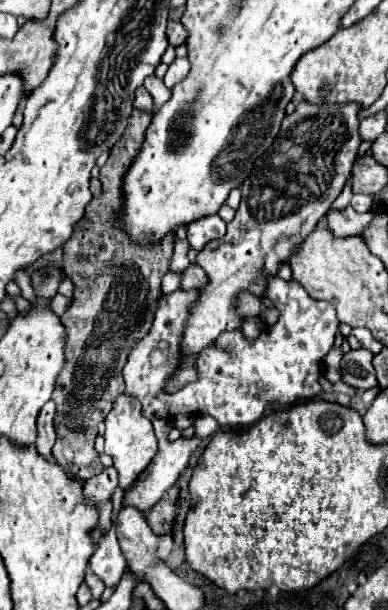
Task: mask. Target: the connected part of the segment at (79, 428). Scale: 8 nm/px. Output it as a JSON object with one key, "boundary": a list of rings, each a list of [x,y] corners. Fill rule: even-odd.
{"boundary":[[[132,110],[124,134],[112,146],[108,162],[100,168],[102,194],[88,202],[84,218],[74,226],[72,236],[62,246],[64,274],[74,284],[74,296],[68,310],[60,316],[60,322],[66,326],[66,344],[64,370],[60,372],[60,378],[56,378],[56,390],[52,394],[58,436],[52,456],[66,468],[72,480],[80,482],[86,482],[104,470],[98,452],[94,450],[98,424],[106,418],[116,396],[124,390],[122,368],[134,348],[128,344],[144,338],[152,326],[154,310],[162,296],[160,280],[168,272],[174,250],[172,234],[156,246],[134,246],[116,222],[116,210],[122,206],[122,176],[140,150],[152,116],[152,110]]]}

